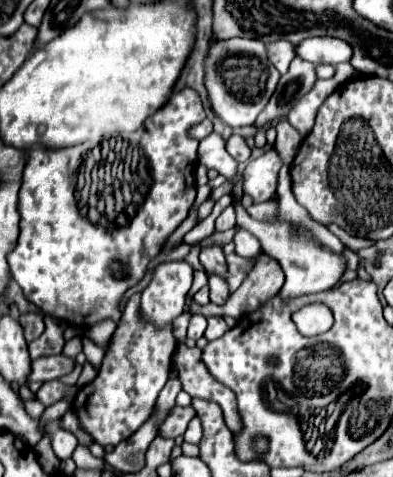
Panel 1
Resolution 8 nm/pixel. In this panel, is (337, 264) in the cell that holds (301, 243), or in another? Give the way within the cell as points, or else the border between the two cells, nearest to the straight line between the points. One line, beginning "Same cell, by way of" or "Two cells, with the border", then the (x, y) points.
Same cell, by way of (314, 266)

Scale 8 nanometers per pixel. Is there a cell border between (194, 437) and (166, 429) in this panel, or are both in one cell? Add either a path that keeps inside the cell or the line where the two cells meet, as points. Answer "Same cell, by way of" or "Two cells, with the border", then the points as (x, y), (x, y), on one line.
Two cells, with the border (183, 436), (185, 434), (185, 431), (187, 431), (187, 427), (189, 427), (191, 419), (197, 416)

